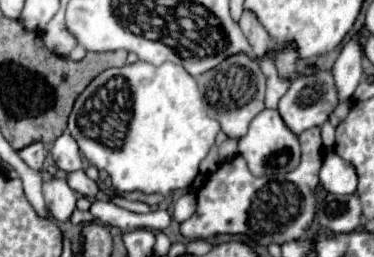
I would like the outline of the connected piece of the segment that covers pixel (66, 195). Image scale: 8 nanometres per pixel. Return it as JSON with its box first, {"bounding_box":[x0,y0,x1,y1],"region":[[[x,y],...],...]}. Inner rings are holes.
{"bounding_box":[42,178,76,222],"region":[[[50,178],[42,186],[46,206],[58,222],[66,222],[76,208],[76,192],[64,178]]]}

